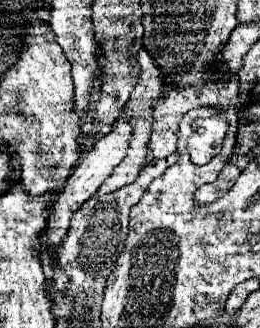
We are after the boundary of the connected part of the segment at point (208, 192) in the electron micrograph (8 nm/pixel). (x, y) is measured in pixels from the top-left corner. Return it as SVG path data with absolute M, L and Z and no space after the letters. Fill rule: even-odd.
M233 163L227 165L213 183L205 183L203 187L199 187L195 191L195 203L197 205L209 205L209 203L221 199L233 187L237 177L239 177L239 167L235 167Z

